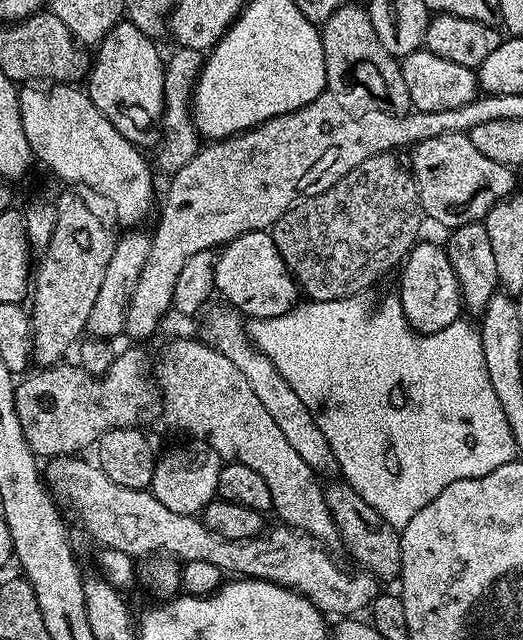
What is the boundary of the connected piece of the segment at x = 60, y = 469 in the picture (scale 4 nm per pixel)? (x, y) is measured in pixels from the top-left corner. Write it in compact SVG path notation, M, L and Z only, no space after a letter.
M71 455L49 459L46 483L57 501L72 504L89 534L104 548L122 550L133 558L152 558L160 554L156 552L165 552L177 556L180 562L210 562L240 578L268 580L291 588L329 617L355 617L378 595L377 577L363 570L347 572L325 545L304 532L287 526L269 527L249 540L227 540L210 531L203 519L168 510L151 491L118 486L95 463L87 464L80 459L84 458Z

